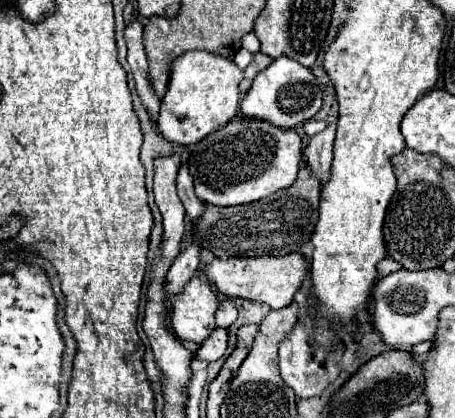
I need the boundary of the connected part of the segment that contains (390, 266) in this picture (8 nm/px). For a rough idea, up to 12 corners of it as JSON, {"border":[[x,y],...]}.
{"border":[[383,258],[379,262],[379,276],[401,270],[401,262],[393,258]]}

